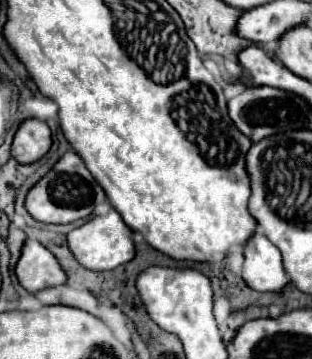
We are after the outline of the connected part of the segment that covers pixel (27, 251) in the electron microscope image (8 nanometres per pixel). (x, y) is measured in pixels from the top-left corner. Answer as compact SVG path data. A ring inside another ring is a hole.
M26 238L20 250L20 258L16 262L16 278L28 290L36 292L48 286L58 286L66 282L66 274L56 262L54 254L48 252L36 240Z

